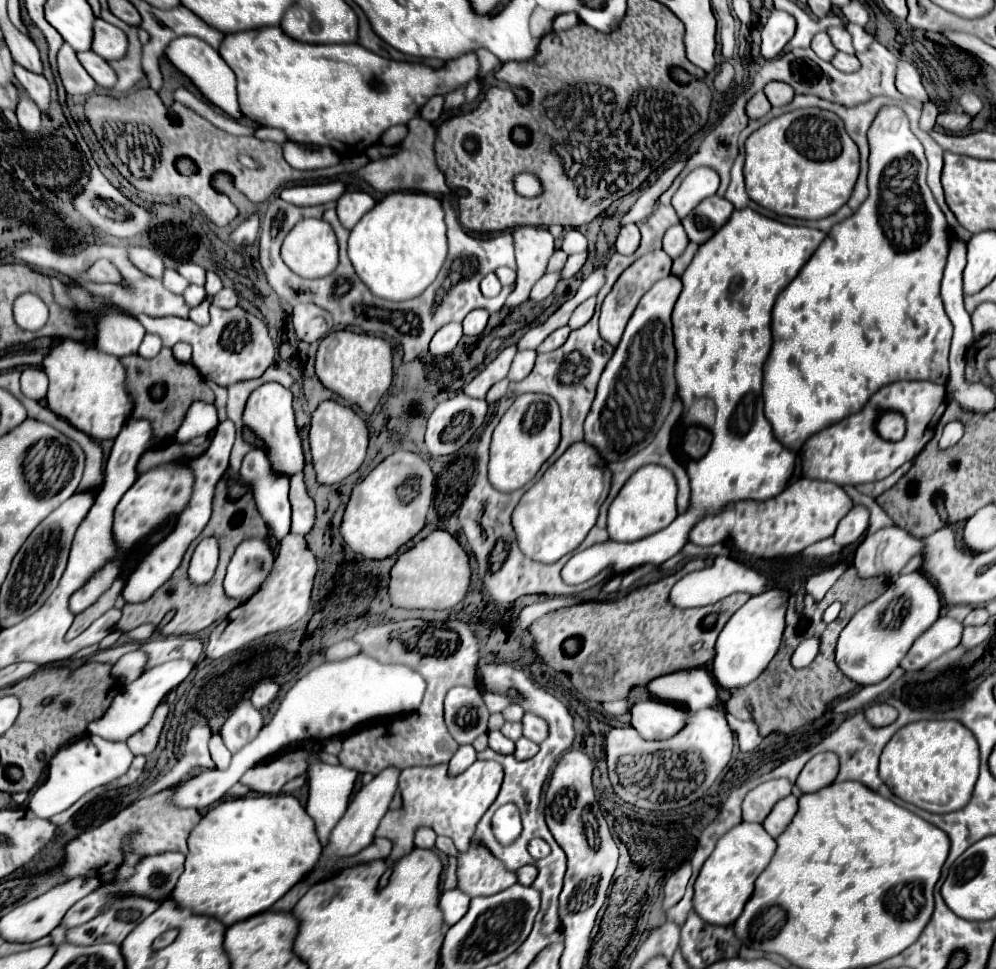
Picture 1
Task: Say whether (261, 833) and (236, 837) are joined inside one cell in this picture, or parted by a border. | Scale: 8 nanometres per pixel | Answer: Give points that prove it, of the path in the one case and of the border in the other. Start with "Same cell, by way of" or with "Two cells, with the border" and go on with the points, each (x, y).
Same cell, by way of (260, 848)

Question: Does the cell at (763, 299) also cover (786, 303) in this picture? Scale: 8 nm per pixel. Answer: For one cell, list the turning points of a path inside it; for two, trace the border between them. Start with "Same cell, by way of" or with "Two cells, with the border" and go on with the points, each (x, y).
Two cells, with the border (769, 356), (773, 345), (771, 314), (774, 303), (780, 296), (780, 293), (798, 275), (800, 269), (808, 262), (812, 255)

